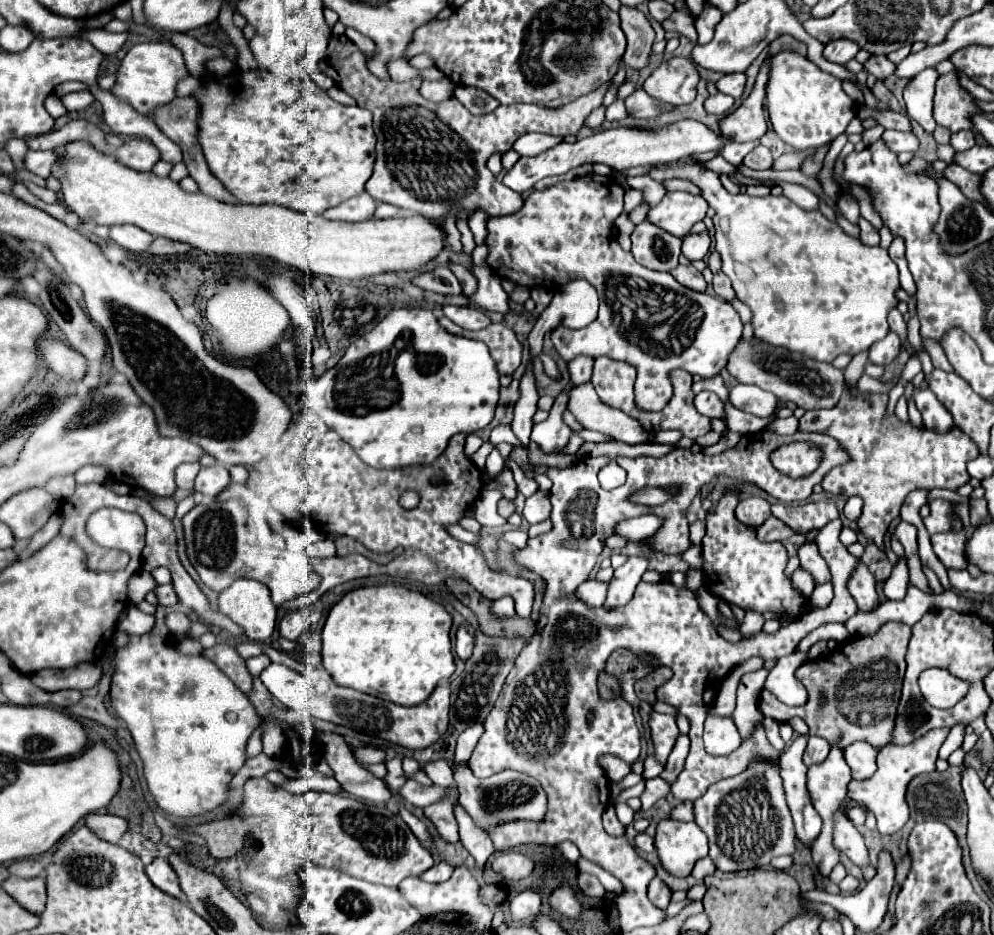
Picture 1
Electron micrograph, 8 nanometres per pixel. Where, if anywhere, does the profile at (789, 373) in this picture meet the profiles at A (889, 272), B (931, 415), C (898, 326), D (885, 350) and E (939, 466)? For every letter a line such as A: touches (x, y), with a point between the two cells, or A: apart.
A: touches (792, 350)
B: apart
C: apart
D: apart
E: touches (829, 407)

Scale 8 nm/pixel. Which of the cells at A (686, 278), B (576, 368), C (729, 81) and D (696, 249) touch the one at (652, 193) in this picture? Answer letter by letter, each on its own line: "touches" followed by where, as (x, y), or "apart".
A: apart
B: apart
C: apart
D: apart

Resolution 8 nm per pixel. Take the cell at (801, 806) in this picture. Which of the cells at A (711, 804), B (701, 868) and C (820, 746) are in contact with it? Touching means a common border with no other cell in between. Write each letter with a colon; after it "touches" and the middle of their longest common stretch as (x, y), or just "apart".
A: touches (787, 804)
B: apart
C: touches (803, 752)

